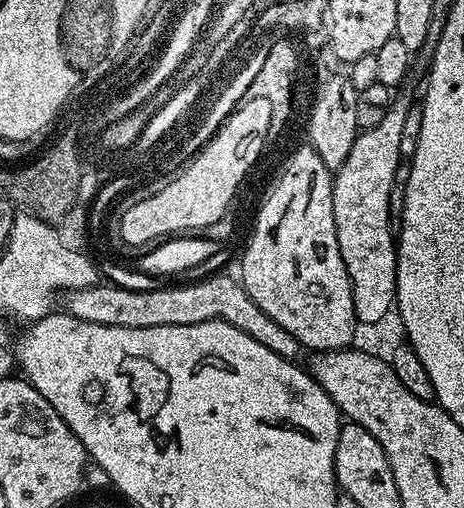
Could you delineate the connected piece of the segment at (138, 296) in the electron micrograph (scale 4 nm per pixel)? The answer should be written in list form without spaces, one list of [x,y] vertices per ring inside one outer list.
[[[217,274],[196,284],[158,291],[132,291],[116,285],[99,283],[84,289],[67,291],[63,309],[80,321],[96,325],[122,326],[142,329],[146,326],[194,325],[208,320],[224,320],[236,329],[248,332],[255,341],[273,350],[280,357],[295,359],[302,352],[301,344],[288,331],[278,326],[272,318],[253,302],[235,275]]]

